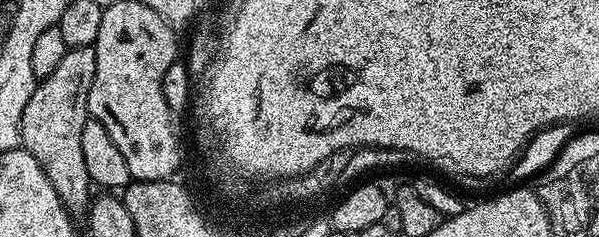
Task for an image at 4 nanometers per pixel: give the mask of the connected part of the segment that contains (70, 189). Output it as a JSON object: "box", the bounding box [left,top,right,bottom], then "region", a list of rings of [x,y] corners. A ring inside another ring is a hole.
{"box":[20,45,97,215],"region":[[[93,45],[87,47],[66,48],[59,67],[51,71],[51,75],[40,78],[34,84],[31,99],[27,99],[27,107],[23,107],[21,120],[20,148],[26,149],[37,160],[39,167],[43,167],[43,175],[51,179],[51,187],[63,203],[63,207],[70,215],[84,214],[89,208],[91,200],[91,182],[89,179],[89,159],[87,156],[87,126],[91,120],[89,115],[89,92],[91,83],[95,79],[95,59],[97,51]]]}

